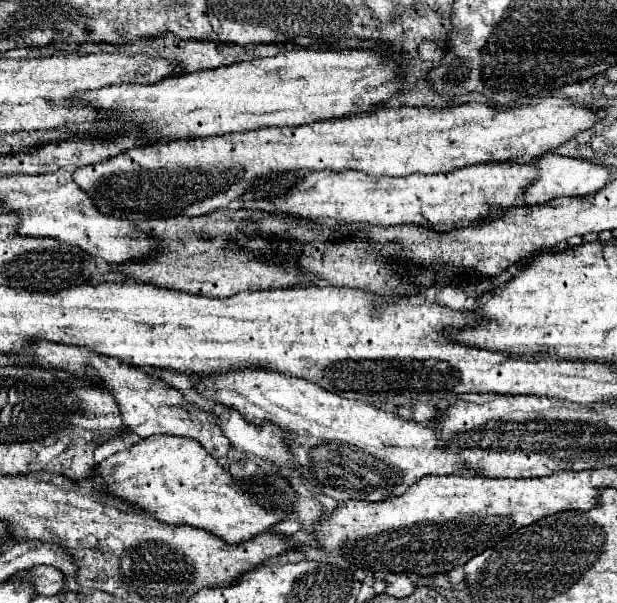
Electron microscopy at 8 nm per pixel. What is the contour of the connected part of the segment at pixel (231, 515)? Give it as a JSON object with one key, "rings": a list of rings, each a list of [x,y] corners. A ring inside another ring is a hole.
{"rings":[[[154,435],[138,441],[126,451],[114,453],[96,467],[108,487],[108,495],[146,507],[154,517],[168,525],[192,525],[214,533],[228,543],[244,543],[288,519],[296,493],[286,477],[276,469],[262,469],[244,481],[234,479],[194,439],[176,435]]]}

